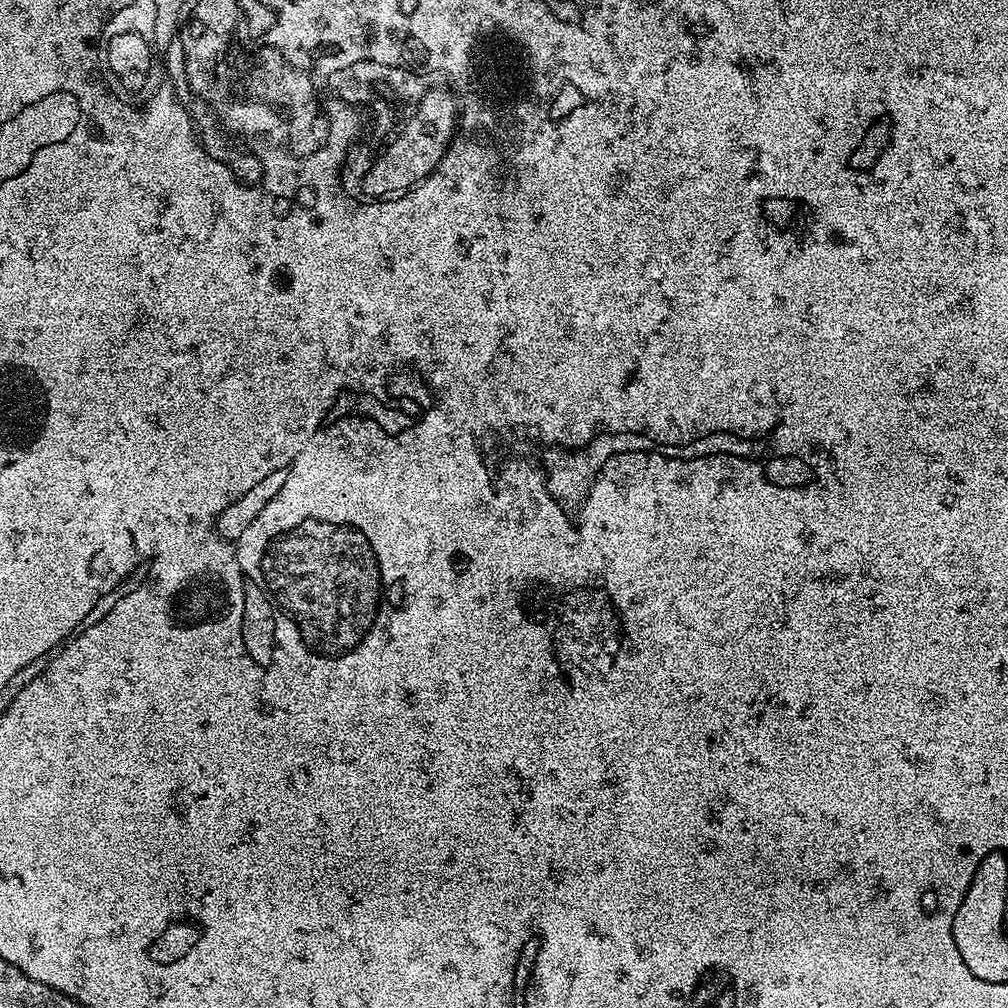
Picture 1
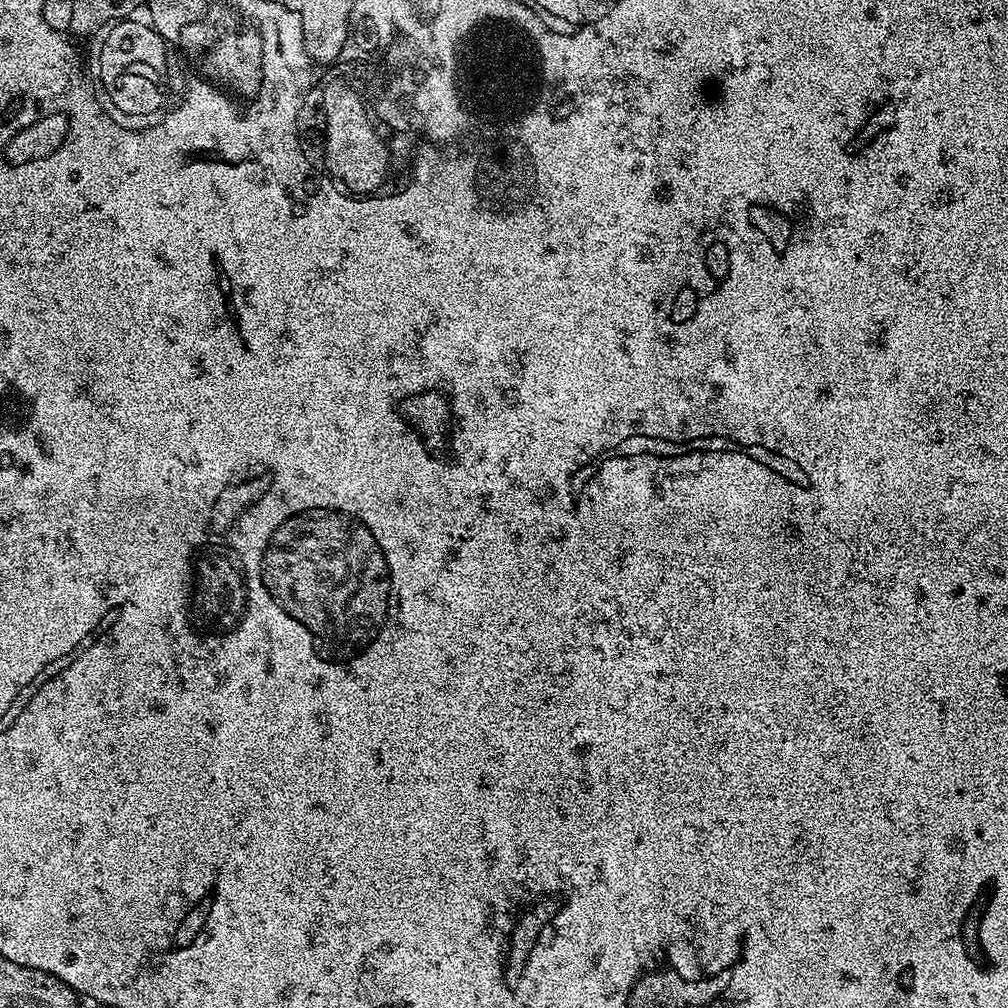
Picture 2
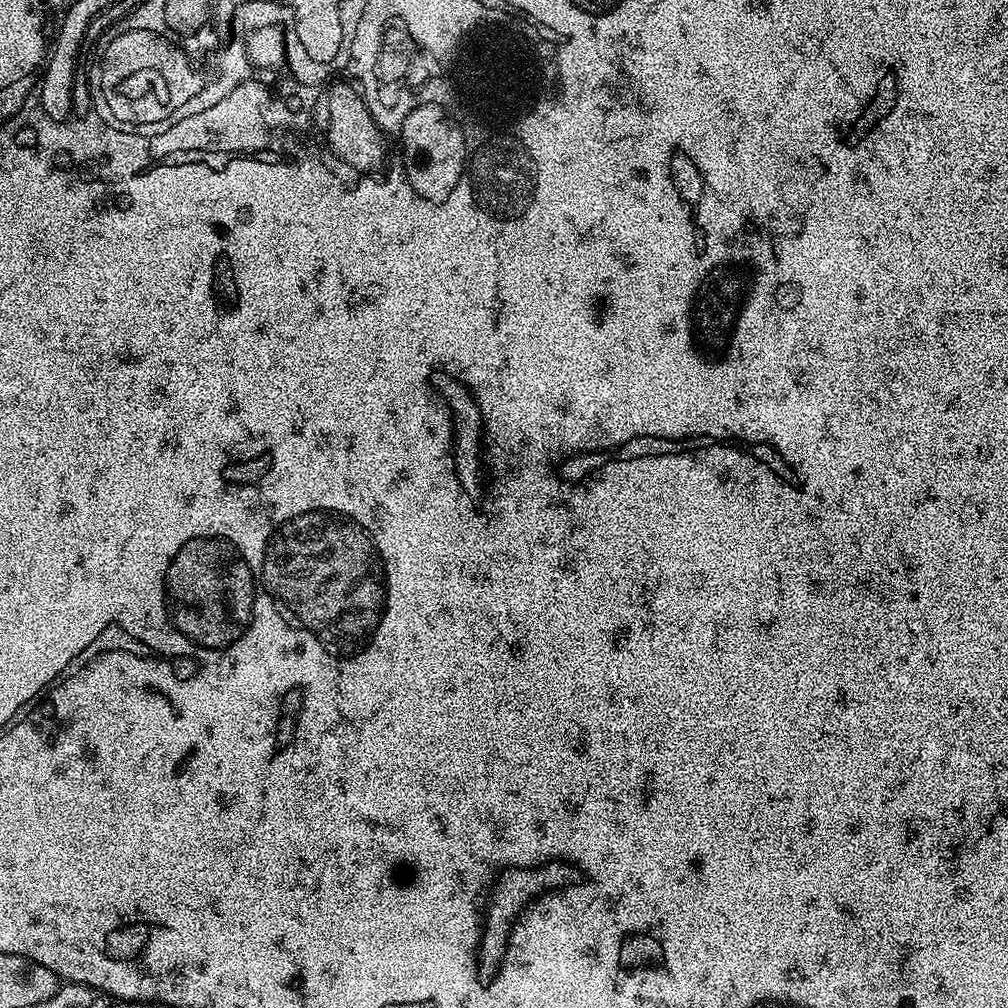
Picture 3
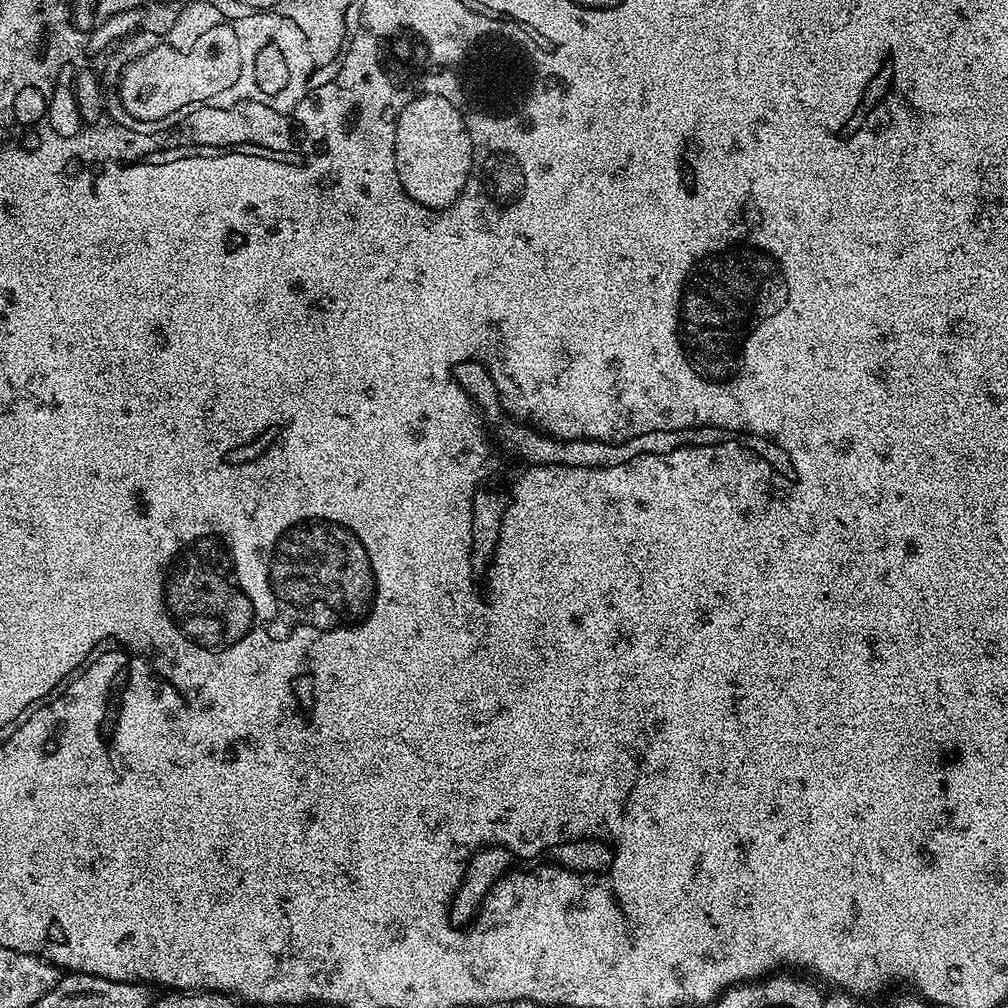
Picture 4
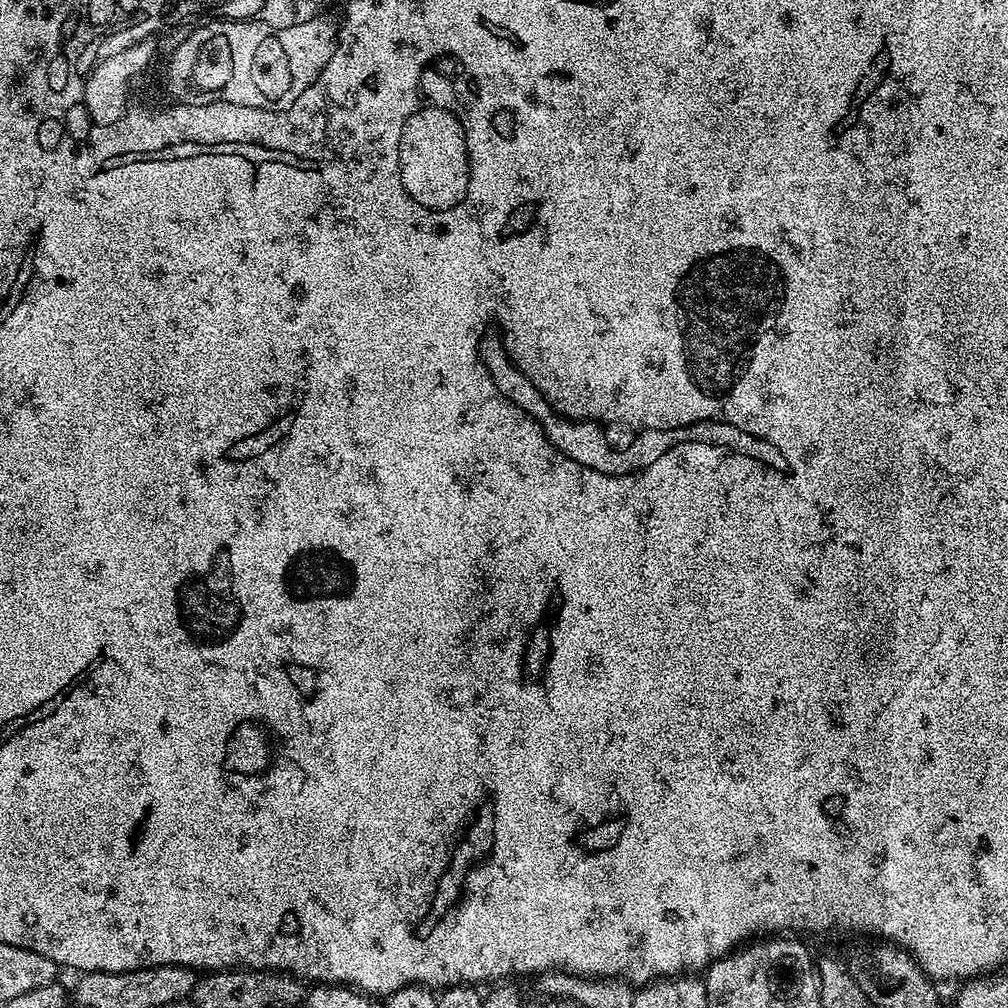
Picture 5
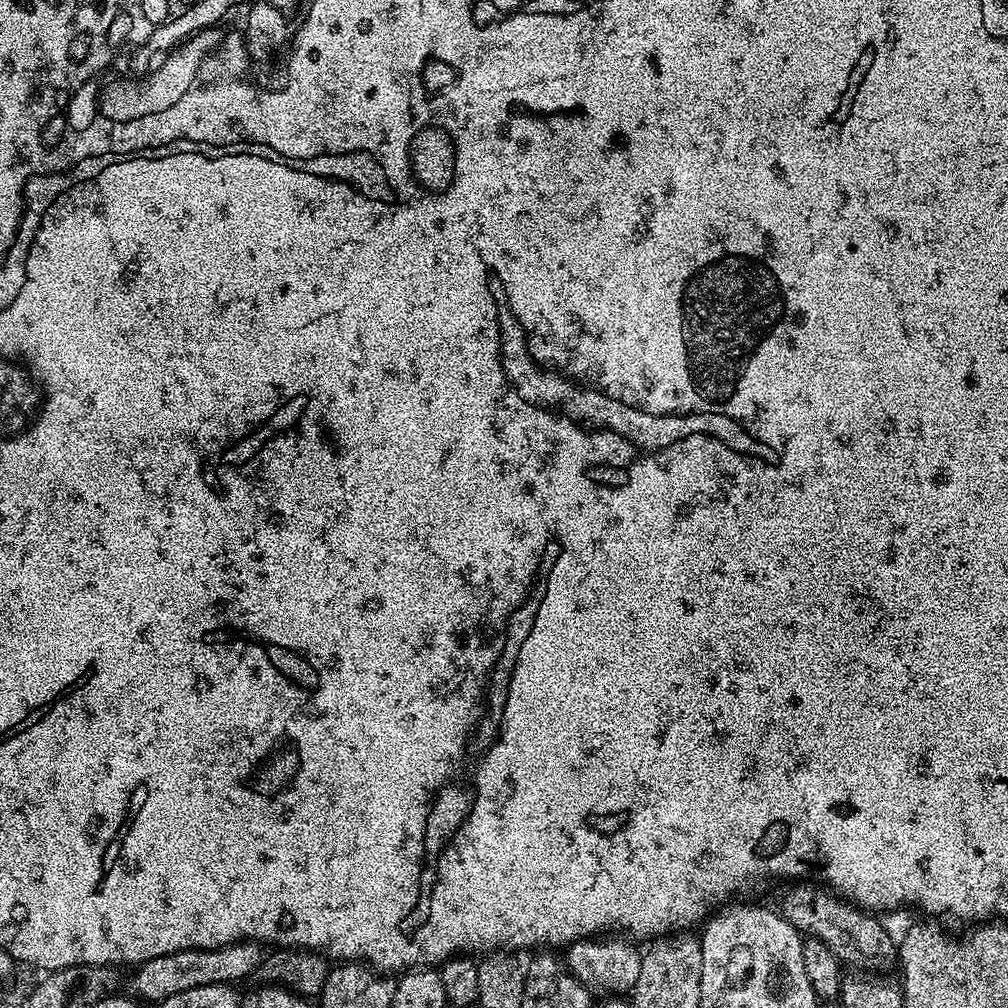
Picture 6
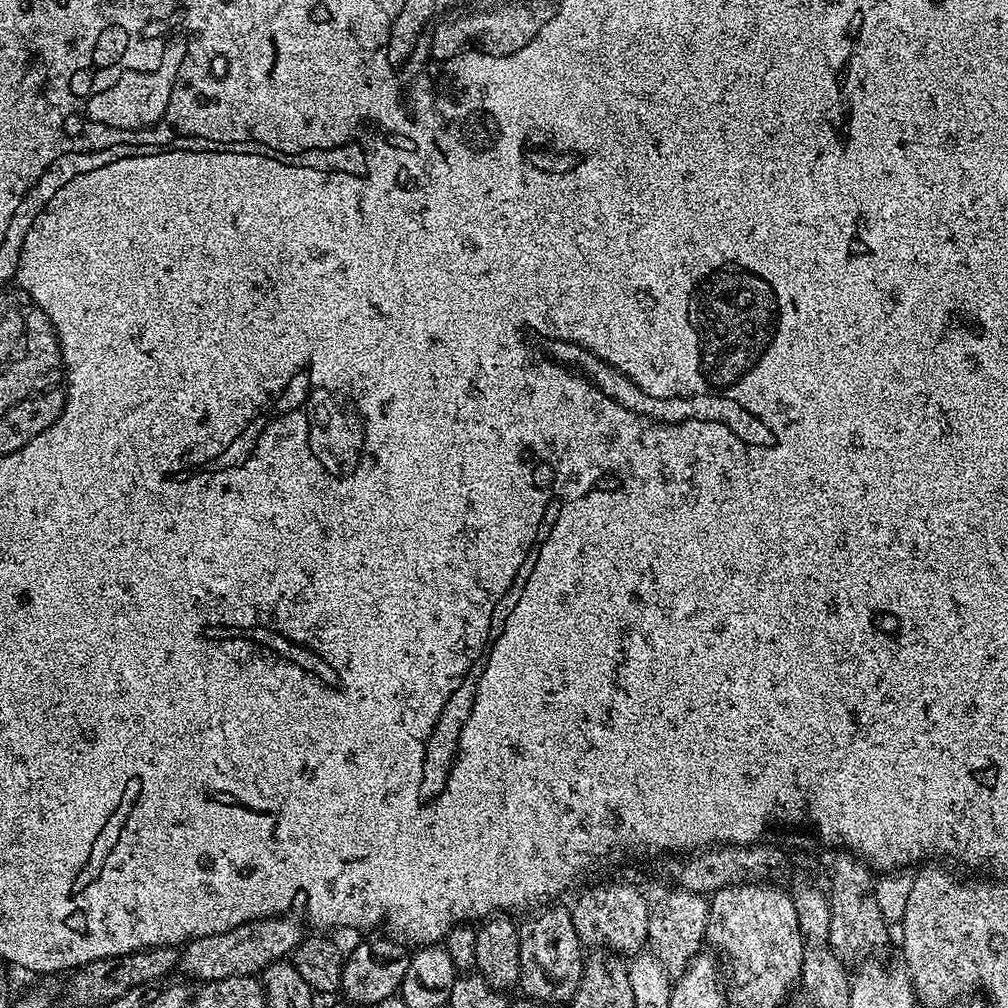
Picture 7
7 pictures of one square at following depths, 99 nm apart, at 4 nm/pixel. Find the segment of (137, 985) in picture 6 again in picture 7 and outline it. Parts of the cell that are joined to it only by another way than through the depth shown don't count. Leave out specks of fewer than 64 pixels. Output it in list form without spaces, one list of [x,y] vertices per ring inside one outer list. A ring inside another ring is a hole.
[[[292,914],[267,916],[264,920],[252,920],[248,924],[234,926],[234,930],[226,930],[222,934],[210,934],[206,938],[190,940],[179,953],[179,971],[184,971],[185,977],[193,976],[188,977],[193,981],[206,984],[222,978],[256,976],[263,973],[266,966],[291,957],[292,951],[304,939],[305,925],[300,925],[294,917]]]

